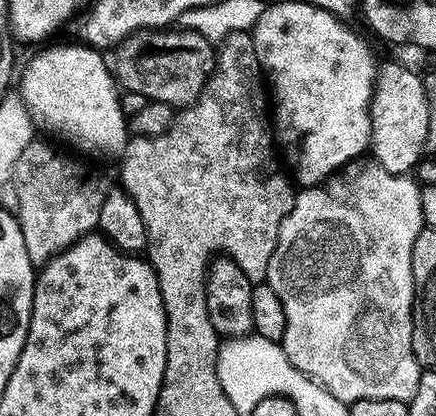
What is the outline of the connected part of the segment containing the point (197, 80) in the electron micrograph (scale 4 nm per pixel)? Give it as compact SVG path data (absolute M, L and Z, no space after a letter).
M158 30L136 36L124 45L125 57L115 64L119 84L126 93L143 95L154 104L166 104L174 110L192 109L205 94L209 80L217 71L218 49L202 32Z

